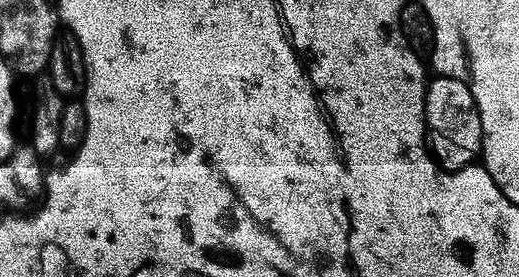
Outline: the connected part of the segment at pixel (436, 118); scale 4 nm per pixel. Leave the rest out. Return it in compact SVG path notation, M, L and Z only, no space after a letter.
M434 75L426 84L426 130L428 146L435 159L448 171L471 166L482 154L482 126L476 97L464 81L447 75Z

